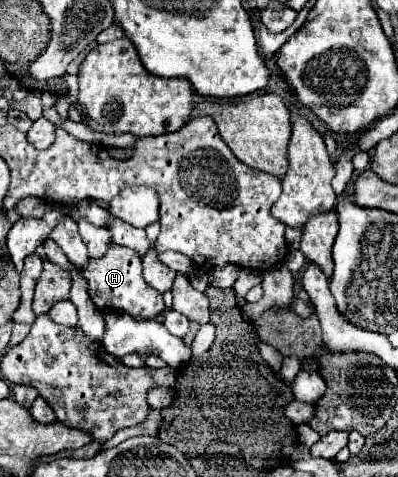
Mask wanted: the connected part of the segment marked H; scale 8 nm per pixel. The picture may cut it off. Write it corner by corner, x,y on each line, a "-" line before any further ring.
113,244
113,248
109,248
109,252
103,258
89,262
89,266
83,270
83,276
89,282
89,296
93,298
95,306
103,312
123,310
127,314
133,314
135,318
149,320
157,318
165,310
161,292
157,292
143,280
141,258
135,252
129,252
129,248

